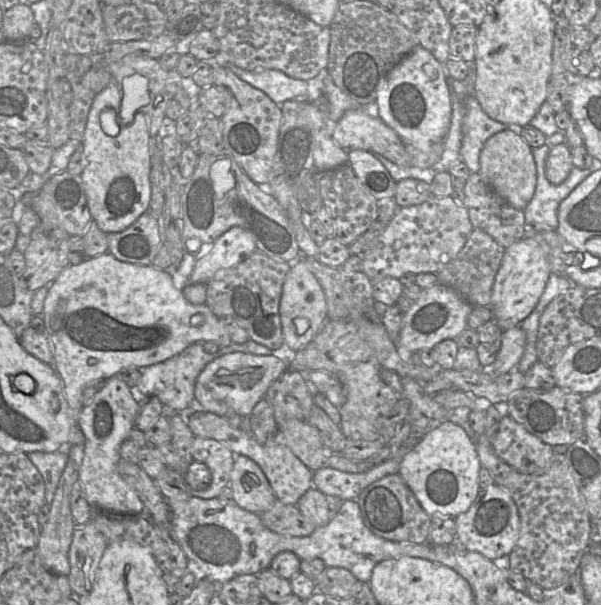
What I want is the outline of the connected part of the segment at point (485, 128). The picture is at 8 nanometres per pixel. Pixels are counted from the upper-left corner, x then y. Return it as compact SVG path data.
M454 80L453 88L459 98L463 99L465 115L462 121L462 141L460 159L471 173L480 169L480 153L485 142L498 132L511 129L520 134L523 126L507 125L491 119L481 108L473 94L466 94L465 83Z

